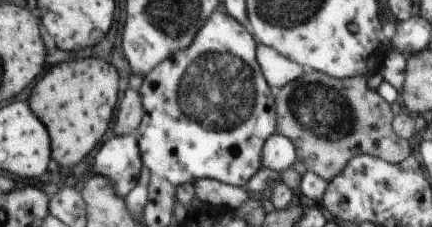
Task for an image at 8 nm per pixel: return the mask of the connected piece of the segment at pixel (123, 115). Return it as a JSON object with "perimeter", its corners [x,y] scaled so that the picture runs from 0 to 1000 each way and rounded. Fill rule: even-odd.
{"perimeter":[[[296,383],[278,436],[278,471],[269,480],[269,524],[259,577],[269,604],[313,586],[331,524],[331,458],[319,401]]]}

